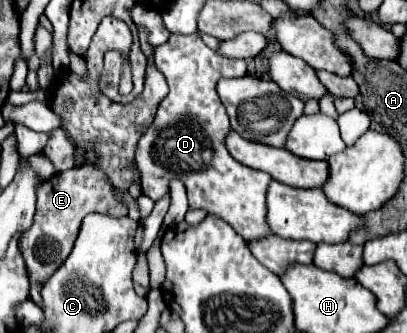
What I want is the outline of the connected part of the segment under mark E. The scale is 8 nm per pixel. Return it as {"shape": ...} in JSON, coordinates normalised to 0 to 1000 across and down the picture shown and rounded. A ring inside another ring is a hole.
{"shape":[[[199,495],[174,514],[130,526],[96,562],[86,676],[57,700],[47,730],[76,850],[81,844],[106,850],[106,838],[115,838],[135,814],[135,802],[145,802],[170,772],[199,664],[219,640],[263,640],[273,652],[312,646],[312,616],[283,586],[273,544],[248,508],[224,495]]]}

